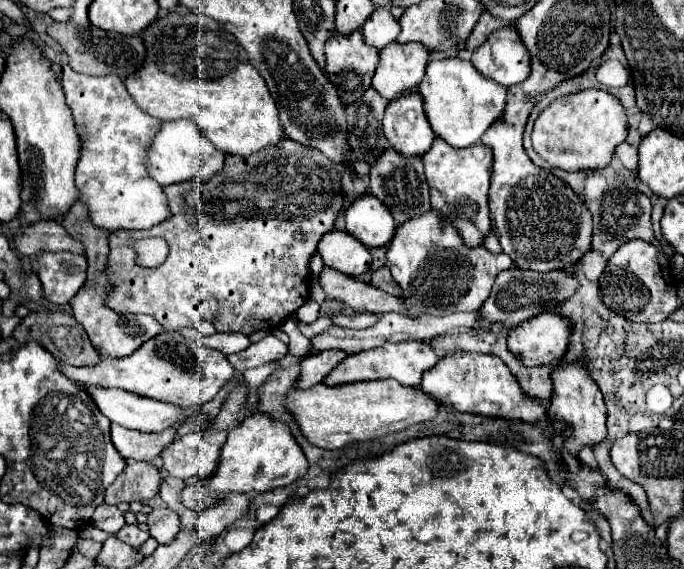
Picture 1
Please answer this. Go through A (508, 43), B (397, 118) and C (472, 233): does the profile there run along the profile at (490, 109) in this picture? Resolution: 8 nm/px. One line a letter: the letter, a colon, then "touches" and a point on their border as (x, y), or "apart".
A: touches (487, 77)
B: touches (426, 115)
C: touches (456, 147)

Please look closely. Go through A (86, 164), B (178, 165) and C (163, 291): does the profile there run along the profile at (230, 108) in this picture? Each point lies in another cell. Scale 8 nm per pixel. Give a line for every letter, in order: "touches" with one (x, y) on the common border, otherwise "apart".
A: touches (137, 104)
B: touches (199, 131)
C: touches (256, 151)

